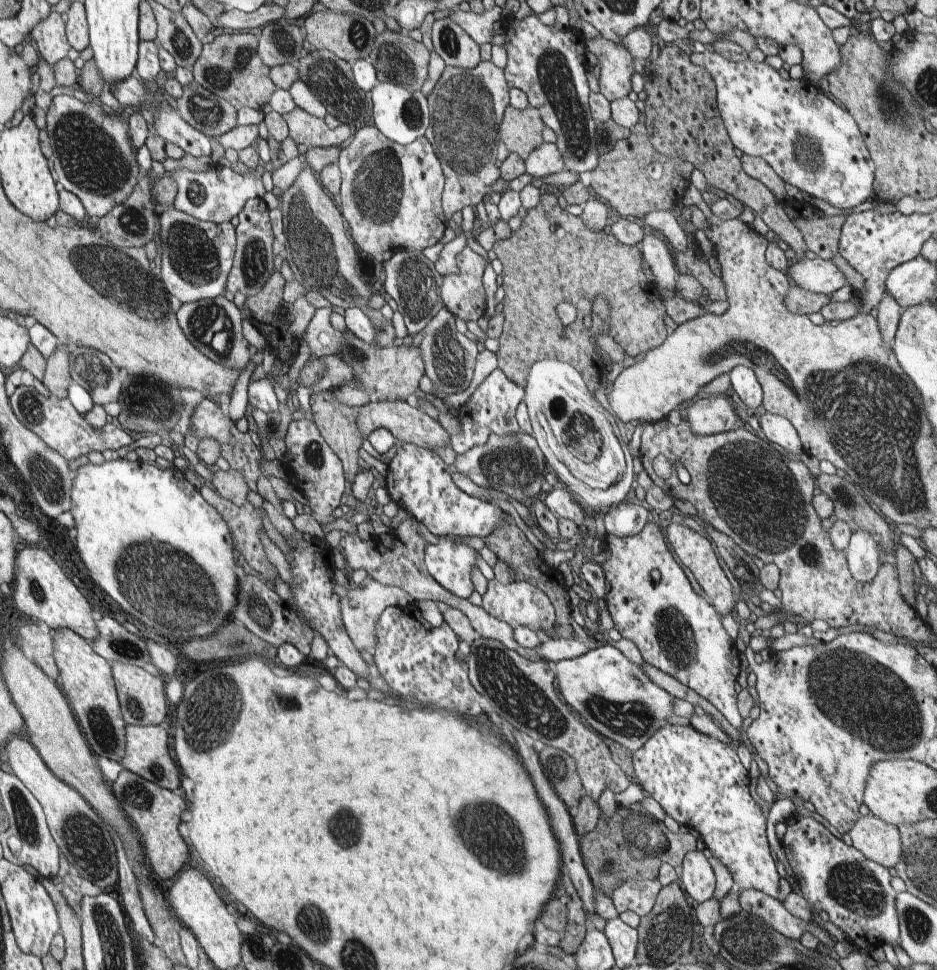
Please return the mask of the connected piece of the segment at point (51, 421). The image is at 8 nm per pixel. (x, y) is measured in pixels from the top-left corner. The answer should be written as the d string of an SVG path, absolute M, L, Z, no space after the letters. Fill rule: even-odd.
M20 385L10 397L10 404L16 418L28 430L37 434L44 442L54 450L57 450L67 461L76 460L80 456L87 456L94 450L118 450L130 445L133 440L130 434L126 434L116 421L106 423L101 429L95 429L87 420L72 406L68 397L44 397L34 387Z

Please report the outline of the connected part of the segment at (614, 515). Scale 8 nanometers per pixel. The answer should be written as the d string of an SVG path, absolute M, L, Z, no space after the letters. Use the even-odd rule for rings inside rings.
M624 501L608 512L604 512L604 528L607 536L616 538L639 534L642 528L654 517L644 506Z

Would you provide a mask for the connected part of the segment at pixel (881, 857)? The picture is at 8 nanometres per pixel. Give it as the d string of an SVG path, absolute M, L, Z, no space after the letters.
M872 814L861 816L849 830L846 839L866 858L887 869L895 868L901 862L903 846L898 826Z

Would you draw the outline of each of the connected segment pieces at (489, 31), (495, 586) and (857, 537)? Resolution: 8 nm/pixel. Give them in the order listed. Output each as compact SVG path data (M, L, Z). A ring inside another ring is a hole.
M494 6L492 10L484 10L484 14L476 12L462 12L456 8L449 18L454 18L456 24L462 28L478 45L492 42L494 37L494 23L502 21L501 8Z
M498 580L488 581L488 590L482 596L483 610L497 620L506 622L512 629L516 626L530 627L533 631L548 632L551 638L556 637L556 616L552 602L542 590L526 580L511 580L508 584L500 584Z
M866 530L853 532L845 554L850 574L856 582L864 584L875 579L883 561L883 554L872 534Z

